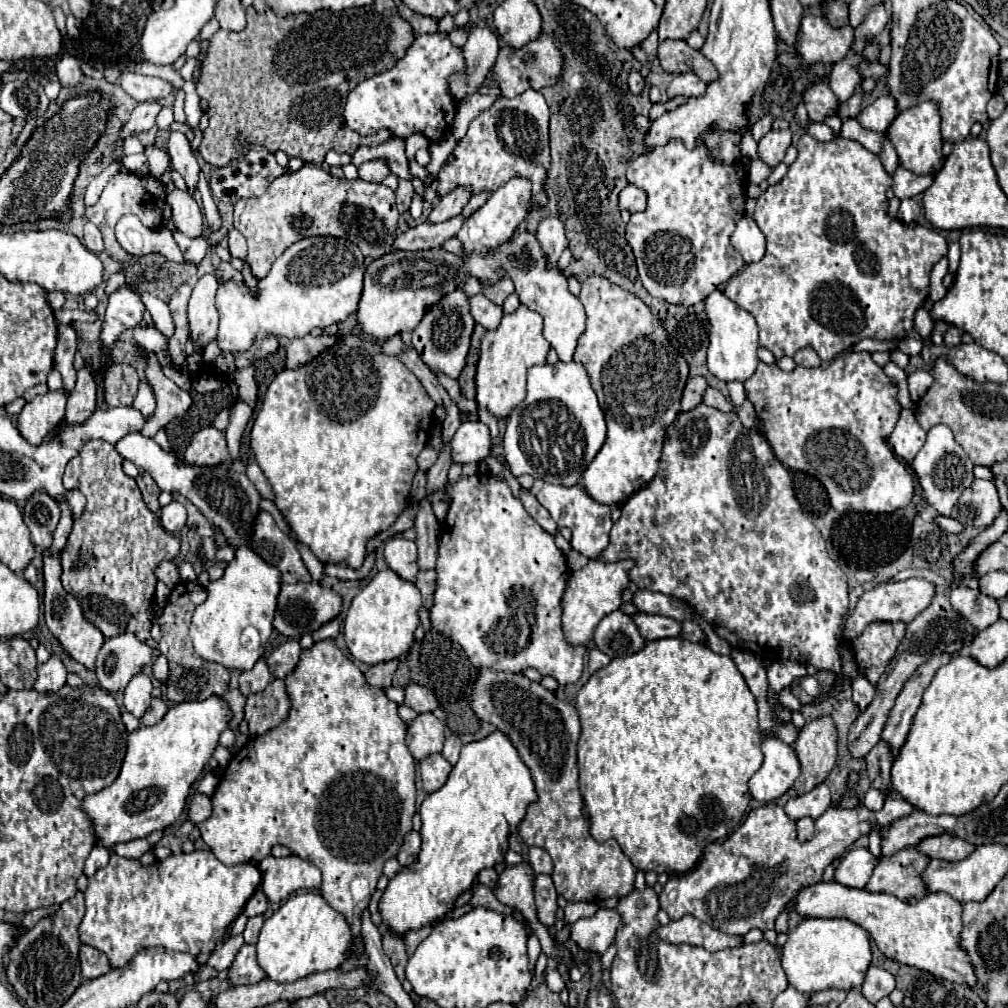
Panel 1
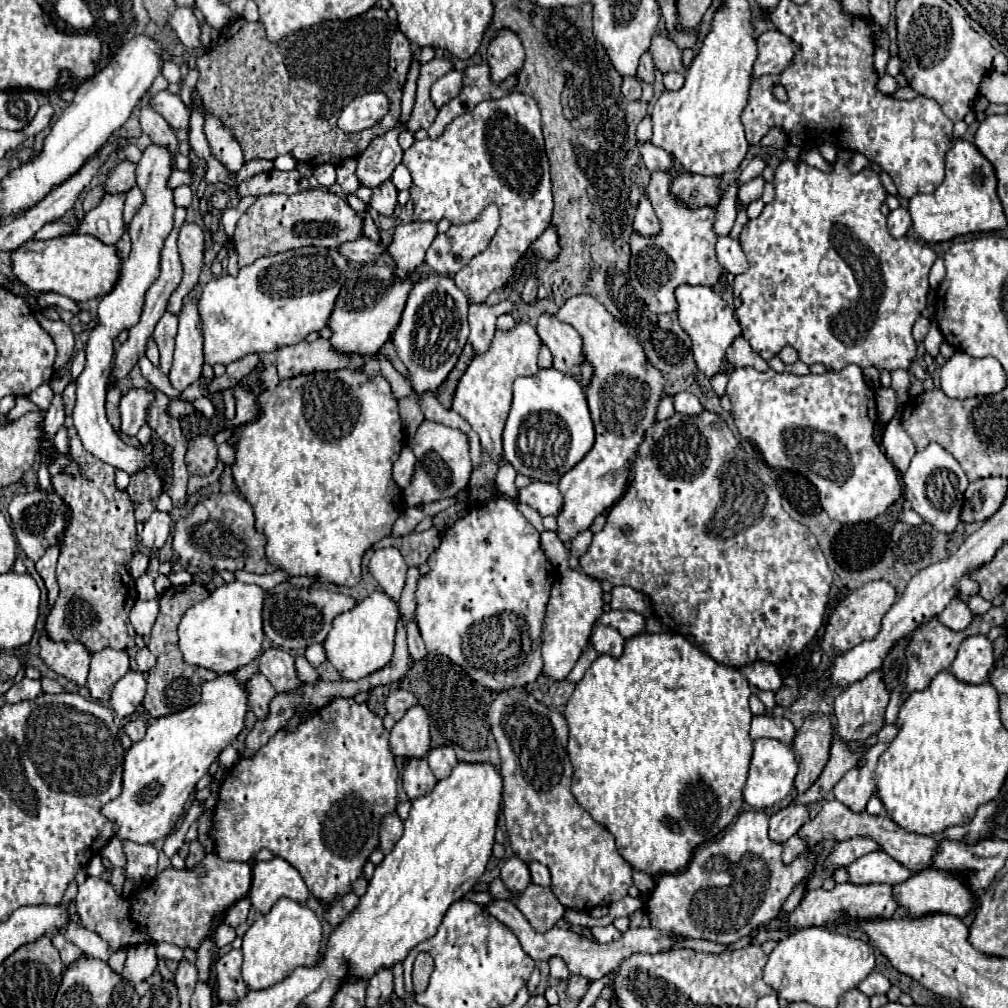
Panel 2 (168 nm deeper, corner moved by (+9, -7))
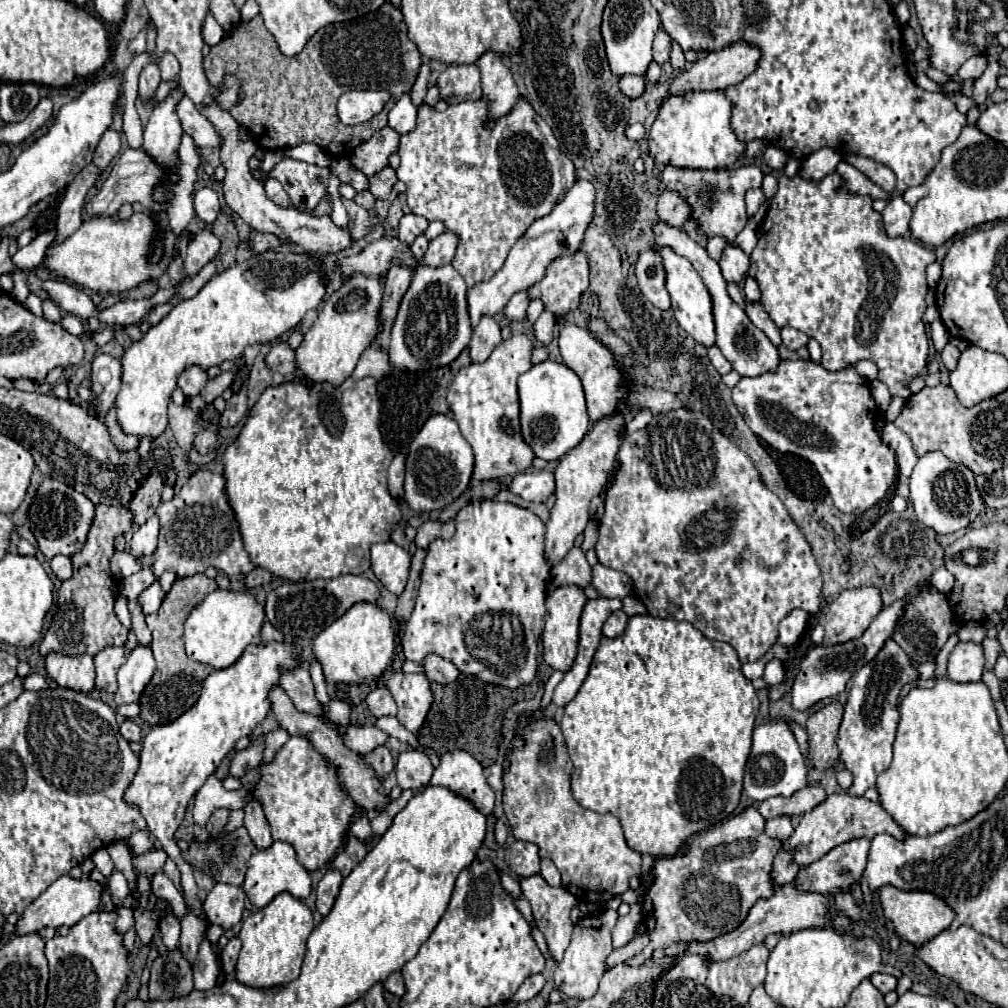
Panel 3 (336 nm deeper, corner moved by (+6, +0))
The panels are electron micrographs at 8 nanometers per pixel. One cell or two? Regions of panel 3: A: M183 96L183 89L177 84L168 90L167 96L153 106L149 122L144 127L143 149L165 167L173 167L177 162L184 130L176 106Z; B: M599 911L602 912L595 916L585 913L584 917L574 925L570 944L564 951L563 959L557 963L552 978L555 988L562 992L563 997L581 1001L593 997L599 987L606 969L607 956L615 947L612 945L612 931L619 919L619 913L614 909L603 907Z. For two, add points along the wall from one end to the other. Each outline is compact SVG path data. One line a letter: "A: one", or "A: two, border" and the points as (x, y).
A: one
B: one

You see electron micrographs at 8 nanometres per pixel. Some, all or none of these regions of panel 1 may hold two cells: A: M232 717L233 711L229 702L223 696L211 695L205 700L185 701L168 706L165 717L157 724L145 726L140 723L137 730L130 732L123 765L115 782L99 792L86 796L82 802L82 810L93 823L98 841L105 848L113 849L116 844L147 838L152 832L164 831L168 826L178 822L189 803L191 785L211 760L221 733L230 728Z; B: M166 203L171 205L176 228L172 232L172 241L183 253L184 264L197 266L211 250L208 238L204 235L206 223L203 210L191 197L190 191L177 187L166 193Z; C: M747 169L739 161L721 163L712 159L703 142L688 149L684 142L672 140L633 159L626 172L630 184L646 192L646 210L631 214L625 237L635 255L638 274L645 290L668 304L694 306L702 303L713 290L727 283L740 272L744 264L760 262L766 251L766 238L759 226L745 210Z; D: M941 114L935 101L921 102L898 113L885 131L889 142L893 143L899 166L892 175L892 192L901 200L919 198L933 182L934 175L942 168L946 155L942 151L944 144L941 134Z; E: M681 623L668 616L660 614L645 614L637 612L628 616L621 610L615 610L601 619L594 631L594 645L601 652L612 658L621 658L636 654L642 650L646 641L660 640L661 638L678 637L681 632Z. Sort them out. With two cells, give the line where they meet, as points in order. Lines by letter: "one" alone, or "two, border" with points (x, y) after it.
A: one
B: two, border (176, 230), (178, 229), (189, 237), (203, 235)
C: two, border (746, 213), (735, 224), (729, 237), (730, 245), (746, 263)
D: two, border (899, 166), (905, 167), (917, 174), (933, 175)
E: two, border (631, 615), (630, 618), (645, 641)

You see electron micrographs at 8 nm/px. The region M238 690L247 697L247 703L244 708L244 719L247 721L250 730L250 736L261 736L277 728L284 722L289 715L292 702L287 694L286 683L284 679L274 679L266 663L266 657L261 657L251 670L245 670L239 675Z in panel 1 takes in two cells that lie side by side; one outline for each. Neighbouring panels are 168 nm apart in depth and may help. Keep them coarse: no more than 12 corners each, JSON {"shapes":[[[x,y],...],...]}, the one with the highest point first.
{"shapes":[[[266,657],[242,671],[238,690],[245,697],[273,682]],[[284,679],[249,695],[250,736],[277,728],[291,706]]]}

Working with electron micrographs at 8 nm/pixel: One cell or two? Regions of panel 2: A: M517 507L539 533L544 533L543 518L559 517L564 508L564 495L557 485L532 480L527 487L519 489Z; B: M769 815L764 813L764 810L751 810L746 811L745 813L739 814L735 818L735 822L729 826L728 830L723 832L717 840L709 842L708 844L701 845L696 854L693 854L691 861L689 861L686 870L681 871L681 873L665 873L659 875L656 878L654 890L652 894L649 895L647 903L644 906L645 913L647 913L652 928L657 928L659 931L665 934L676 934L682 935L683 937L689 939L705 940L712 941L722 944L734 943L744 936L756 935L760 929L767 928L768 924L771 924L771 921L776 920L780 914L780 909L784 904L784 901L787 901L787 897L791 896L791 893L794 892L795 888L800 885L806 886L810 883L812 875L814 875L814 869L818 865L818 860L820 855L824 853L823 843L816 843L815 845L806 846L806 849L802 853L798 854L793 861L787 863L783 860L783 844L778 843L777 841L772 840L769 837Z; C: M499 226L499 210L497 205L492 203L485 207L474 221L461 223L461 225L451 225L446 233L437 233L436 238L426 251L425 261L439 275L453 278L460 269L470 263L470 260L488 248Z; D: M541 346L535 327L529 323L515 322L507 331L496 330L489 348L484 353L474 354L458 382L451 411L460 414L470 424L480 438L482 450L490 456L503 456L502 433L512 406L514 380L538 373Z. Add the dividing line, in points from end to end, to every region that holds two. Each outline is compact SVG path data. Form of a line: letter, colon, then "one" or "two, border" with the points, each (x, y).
A: two, border (518, 502), (524, 502), (543, 517)
B: one
C: one
D: one

